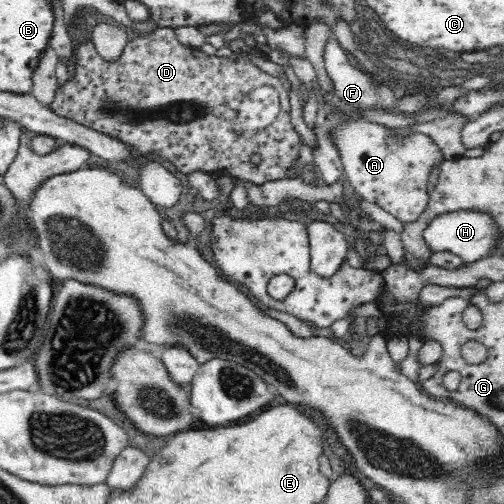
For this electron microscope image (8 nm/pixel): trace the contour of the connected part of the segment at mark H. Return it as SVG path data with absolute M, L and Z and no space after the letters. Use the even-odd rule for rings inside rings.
M458 211L436 216L423 230L422 241L422 246L426 246L427 256L448 252L460 256L464 263L471 264L494 250L498 242L498 233L490 217L478 215L478 212Z

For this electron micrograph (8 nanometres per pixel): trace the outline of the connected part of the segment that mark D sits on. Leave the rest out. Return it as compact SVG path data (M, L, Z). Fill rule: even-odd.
M156 28L127 41L122 54L113 61L102 58L92 41L80 44L73 50L66 82L56 86L54 98L46 107L56 116L68 118L134 145L134 149L142 155L154 154L158 158L162 157L172 163L176 170L188 176L200 171L210 174L212 171L223 169L228 175L260 186L266 182L286 178L285 170L288 170L299 156L301 139L290 121L288 95L279 78L262 71L247 57L237 56L235 60L231 60L208 55L199 47L190 47L180 42L174 29ZM262 86L270 86L279 92L281 111L272 126L258 132L254 138L244 140L235 134L231 122L241 98ZM254 154L258 154L260 158L258 164L252 164Z

